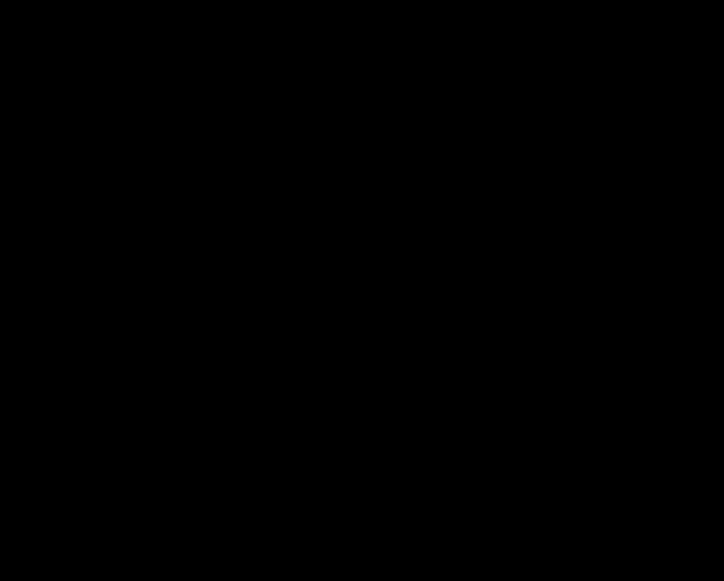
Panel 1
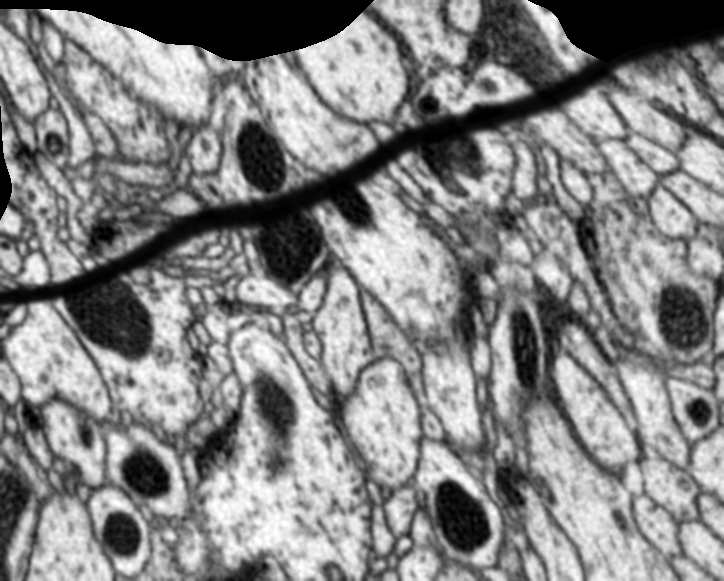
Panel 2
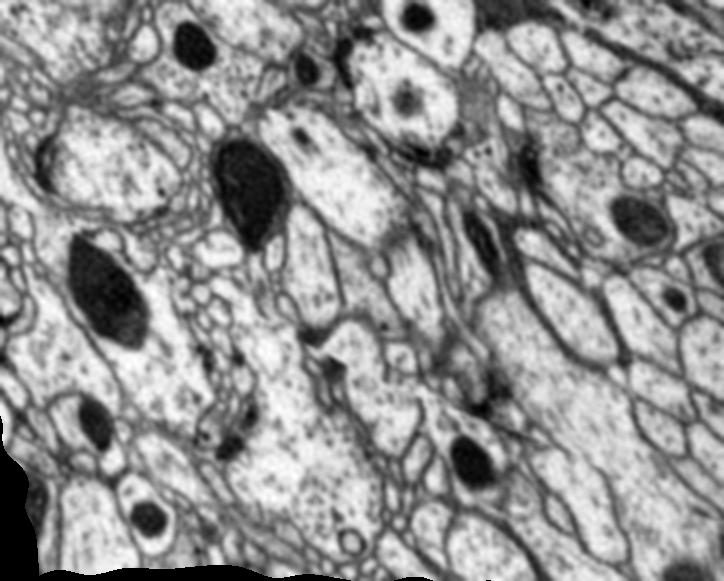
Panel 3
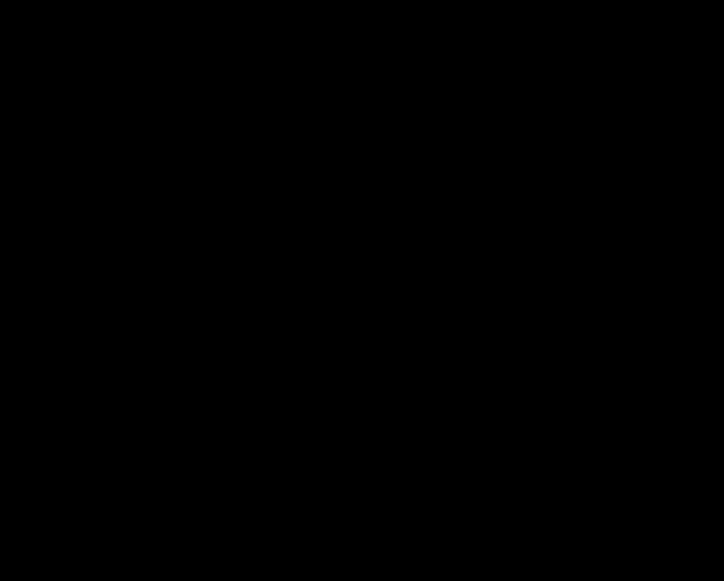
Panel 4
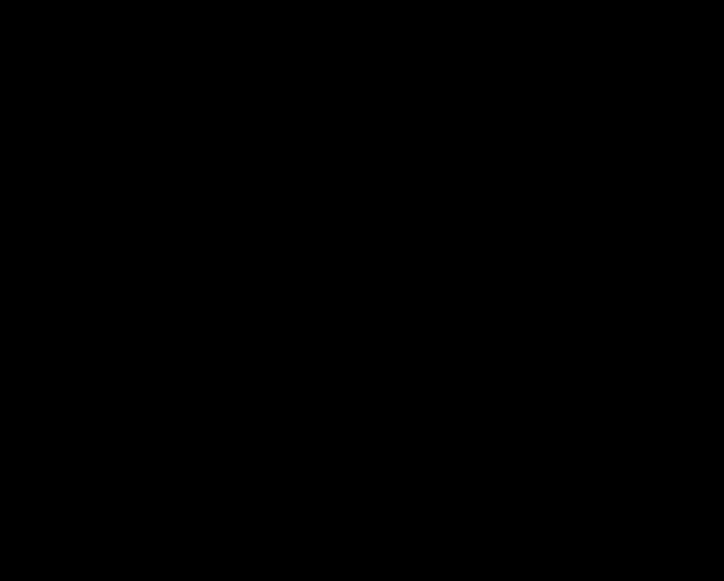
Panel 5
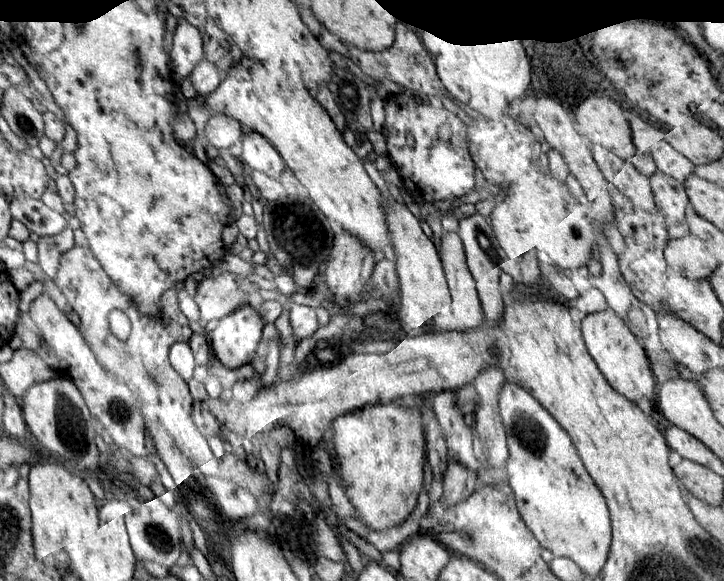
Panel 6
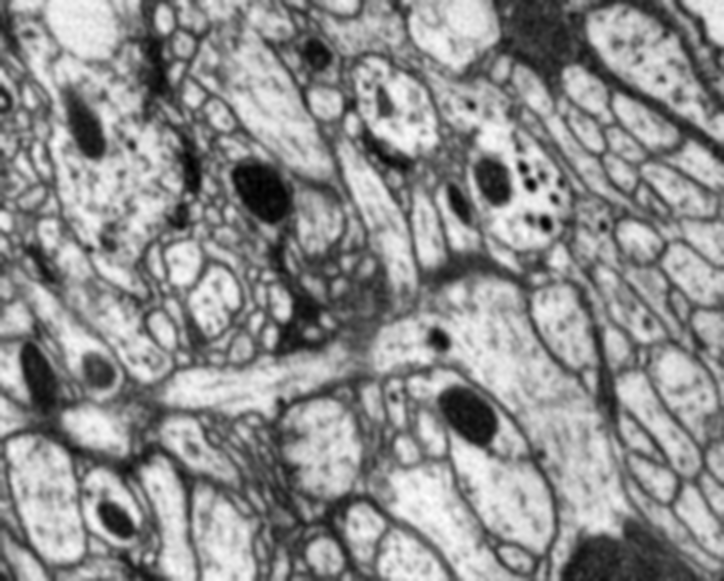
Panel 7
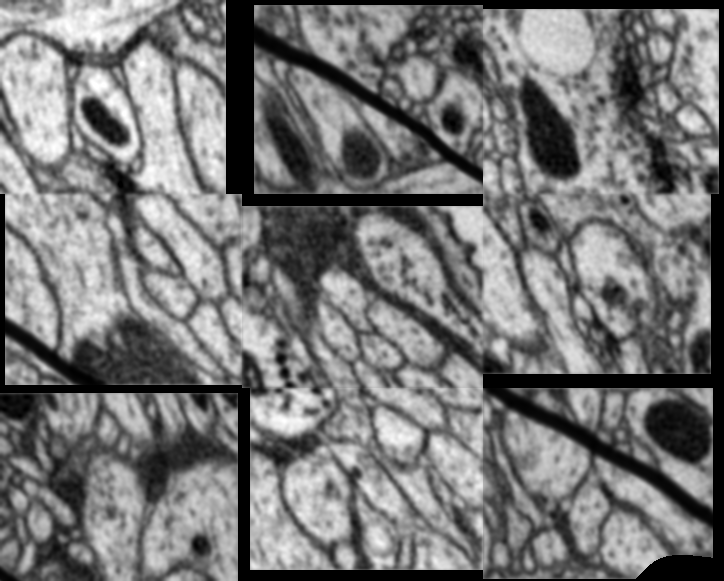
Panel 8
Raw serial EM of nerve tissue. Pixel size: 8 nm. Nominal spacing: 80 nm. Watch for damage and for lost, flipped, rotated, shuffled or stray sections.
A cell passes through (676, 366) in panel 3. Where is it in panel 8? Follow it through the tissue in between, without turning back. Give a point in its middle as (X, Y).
(203, 265)

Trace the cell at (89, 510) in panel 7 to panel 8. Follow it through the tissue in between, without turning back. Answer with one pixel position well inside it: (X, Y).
(104, 113)

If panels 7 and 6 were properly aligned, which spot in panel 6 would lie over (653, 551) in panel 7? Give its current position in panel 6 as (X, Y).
(704, 548)

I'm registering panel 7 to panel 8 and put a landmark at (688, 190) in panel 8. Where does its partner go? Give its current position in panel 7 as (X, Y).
(217, 181)

